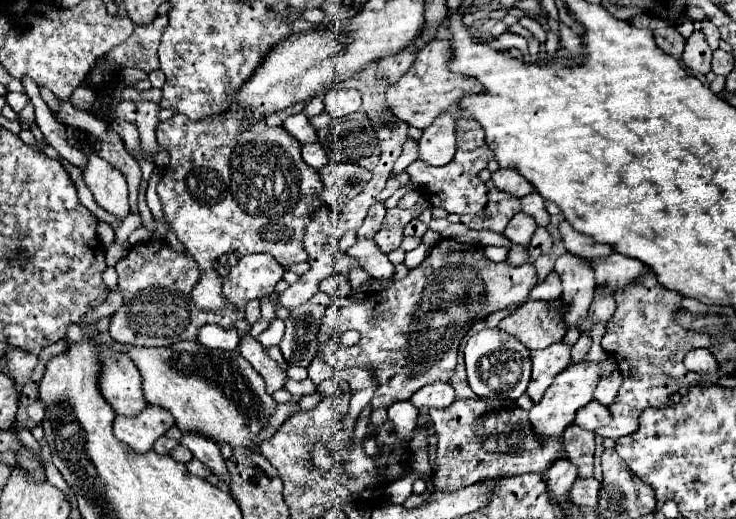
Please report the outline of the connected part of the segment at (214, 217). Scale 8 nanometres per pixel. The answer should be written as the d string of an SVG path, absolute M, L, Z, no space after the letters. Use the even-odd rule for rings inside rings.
M227 110L219 118L211 116L197 122L177 114L157 126L157 142L171 154L171 162L157 184L157 194L163 206L163 216L171 224L177 240L203 270L203 278L191 292L191 298L201 310L215 310L223 306L221 278L213 268L213 260L229 250L235 250L241 256L267 252L275 256L281 266L307 260L307 252L303 248L303 226L321 206L317 196L323 190L323 184L319 174L303 162L301 144L287 136L281 126L267 128L263 120L243 126L243 110Z

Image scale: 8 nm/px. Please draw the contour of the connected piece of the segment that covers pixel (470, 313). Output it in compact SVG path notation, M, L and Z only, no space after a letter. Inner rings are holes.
M439 242L439 246L433 246L431 252L429 252L429 256L427 256L417 268L409 270L407 278L403 278L401 282L395 282L395 284L391 284L389 288L385 288L385 290L381 290L381 292L371 292L371 294L367 294L367 296L361 298L361 300L349 298L349 296L347 296L347 298L339 298L337 302L333 302L331 306L325 308L325 314L323 314L323 320L321 320L321 328L319 328L319 332L317 332L317 344L319 344L317 352L319 352L319 358L321 358L323 362L327 362L335 372L345 370L345 368L353 368L353 366L359 366L359 368L371 366L371 372L373 372L373 376L377 378L377 390L375 390L375 396L373 396L371 402L369 402L373 410L377 410L377 408L389 408L393 402L399 402L399 400L409 400L419 388L423 388L423 386L427 386L427 384L431 384L431 382L449 382L451 376L453 376L455 364L457 364L459 342L461 342L461 338L467 334L467 330L469 330L477 320L483 320L483 318L487 318L489 314L493 314L493 312L497 312L497 310L503 310L503 308L513 306L513 304L523 304L523 302L527 300L529 290L537 284L537 274L535 274L535 268L533 268L533 266L511 266L509 262L491 262L491 260L485 258L483 248L469 246L467 250L447 250L447 252L439 252L439 254L437 254L437 250L441 250L441 242ZM347 330L357 330L357 332L361 334L361 340L359 340L357 344L353 344L353 346L343 348L343 346L339 346L339 340L341 340L343 332L347 332Z

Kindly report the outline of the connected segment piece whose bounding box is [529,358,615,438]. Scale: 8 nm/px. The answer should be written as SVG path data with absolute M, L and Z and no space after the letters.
M605 358L603 362L577 362L567 366L563 372L555 376L555 382L545 390L543 398L529 410L531 426L535 428L535 434L541 436L561 436L563 430L575 420L575 412L593 400L593 390L603 378L605 370L615 370L615 362L611 358Z

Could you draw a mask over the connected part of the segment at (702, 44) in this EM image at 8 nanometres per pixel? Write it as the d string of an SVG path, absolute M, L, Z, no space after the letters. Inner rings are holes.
M701 30L693 32L685 44L683 62L689 66L695 74L707 74L711 72L711 48L705 40L705 34Z

